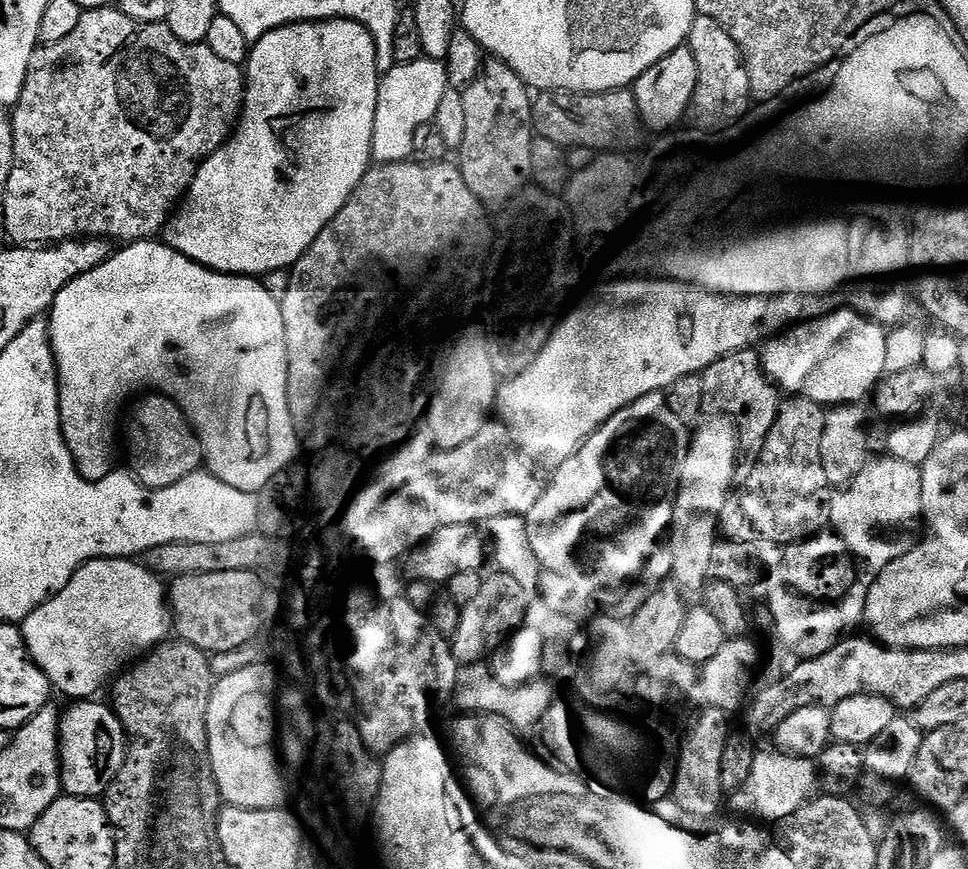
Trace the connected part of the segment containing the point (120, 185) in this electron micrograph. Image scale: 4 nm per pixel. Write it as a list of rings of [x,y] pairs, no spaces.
[[[116,6],[111,8],[90,8],[81,11],[79,22],[74,26],[74,30],[70,30],[70,34],[66,34],[66,38],[62,38],[53,44],[40,44],[37,49],[37,52],[35,49],[29,55],[28,67],[24,70],[24,85],[20,91],[20,96],[11,109],[11,112],[13,111],[12,132],[10,131],[11,168],[8,171],[8,179],[3,181],[2,184],[2,188],[4,188],[4,228],[8,231],[9,238],[12,239],[9,241],[15,242],[20,246],[32,246],[37,242],[64,242],[69,238],[75,237],[72,236],[75,232],[89,232],[87,235],[92,238],[105,238],[104,236],[109,236],[112,240],[120,240],[119,242],[135,242],[155,237],[163,229],[170,213],[173,211],[174,205],[181,199],[182,189],[185,187],[194,165],[213,145],[219,146],[223,144],[229,135],[230,129],[233,127],[234,121],[241,111],[242,101],[244,99],[244,85],[246,80],[242,75],[241,69],[237,65],[218,58],[218,54],[214,54],[214,50],[210,50],[207,43],[187,44],[186,42],[182,42],[178,38],[174,38],[174,34],[169,30],[167,24],[163,22],[158,24],[140,24],[134,18],[122,14],[119,7]]]

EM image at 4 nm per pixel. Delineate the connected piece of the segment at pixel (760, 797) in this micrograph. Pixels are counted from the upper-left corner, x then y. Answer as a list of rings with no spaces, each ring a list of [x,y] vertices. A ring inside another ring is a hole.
[[[762,748],[756,753],[750,777],[736,792],[731,793],[730,800],[740,814],[756,814],[758,815],[756,817],[765,821],[786,822],[815,795],[815,784],[818,784],[818,768],[813,761],[786,755],[774,748],[770,750]]]

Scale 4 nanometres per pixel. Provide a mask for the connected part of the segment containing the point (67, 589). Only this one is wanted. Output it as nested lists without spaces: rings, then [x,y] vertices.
[[[130,558],[87,561],[83,565],[84,572],[73,571],[63,581],[59,591],[24,617],[22,644],[26,649],[27,659],[44,673],[44,677],[57,693],[80,696],[76,698],[92,698],[99,690],[100,683],[123,662],[124,656],[130,655],[135,648],[140,648],[143,644],[151,645],[152,635],[163,626],[164,612],[160,609],[157,577],[149,572],[143,563],[134,564],[132,561],[134,560]]]

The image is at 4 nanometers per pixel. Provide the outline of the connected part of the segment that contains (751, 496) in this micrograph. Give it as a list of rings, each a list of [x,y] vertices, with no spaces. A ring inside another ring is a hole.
[[[804,396],[788,398],[781,403],[780,413],[776,416],[774,426],[766,438],[766,446],[762,450],[758,462],[751,465],[750,471],[752,471],[752,473],[745,478],[744,485],[742,485],[742,480],[739,487],[729,495],[726,506],[718,513],[718,532],[723,539],[733,540],[734,542],[774,542],[781,546],[787,546],[796,543],[798,540],[806,540],[809,536],[817,535],[829,527],[828,510],[834,492],[826,478],[826,470],[822,467],[822,426],[824,425],[824,414],[825,409],[821,407],[821,405],[814,403],[813,400],[806,399]]]

